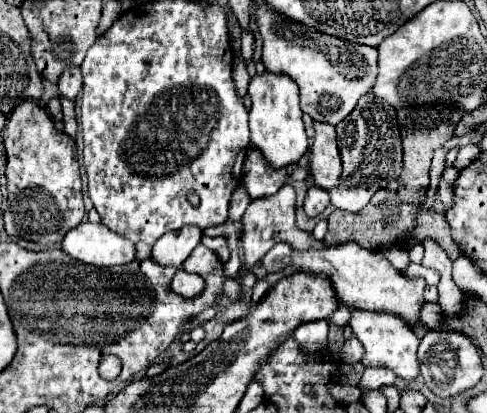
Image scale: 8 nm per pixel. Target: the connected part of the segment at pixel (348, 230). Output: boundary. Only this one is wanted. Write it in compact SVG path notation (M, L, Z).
M379 189L373 199L367 203L365 209L357 211L357 213L349 213L349 211L339 211L333 209L327 217L327 235L325 235L325 243L335 245L335 243L345 243L345 241L355 241L365 249L383 249L383 247L391 247L399 241L399 237L403 237L407 231L413 229L415 223L415 213L417 207L415 205L405 205L395 191L389 189Z

